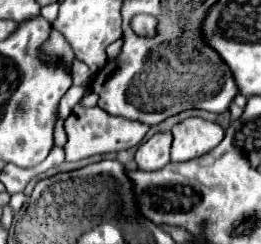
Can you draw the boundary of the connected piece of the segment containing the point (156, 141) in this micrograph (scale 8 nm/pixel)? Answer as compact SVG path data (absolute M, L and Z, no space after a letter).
M154 133L148 141L144 141L136 151L136 163L142 171L162 169L170 161L170 143L172 133Z

